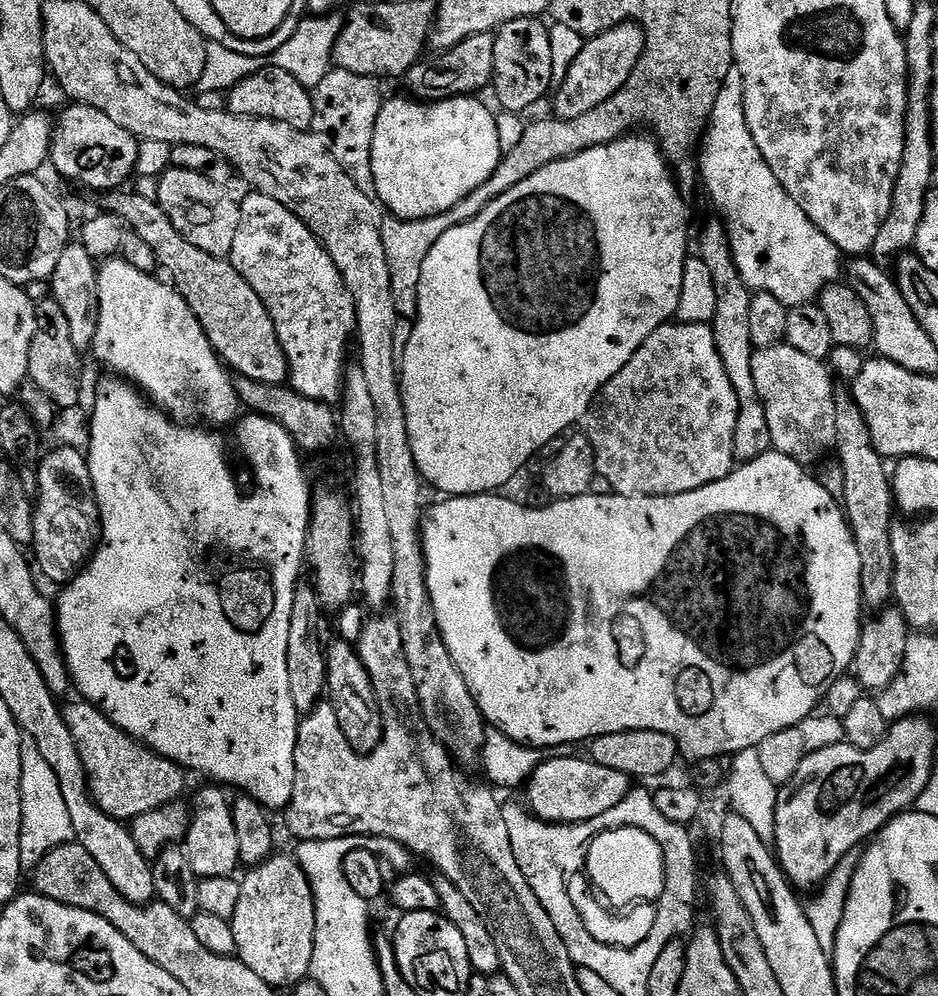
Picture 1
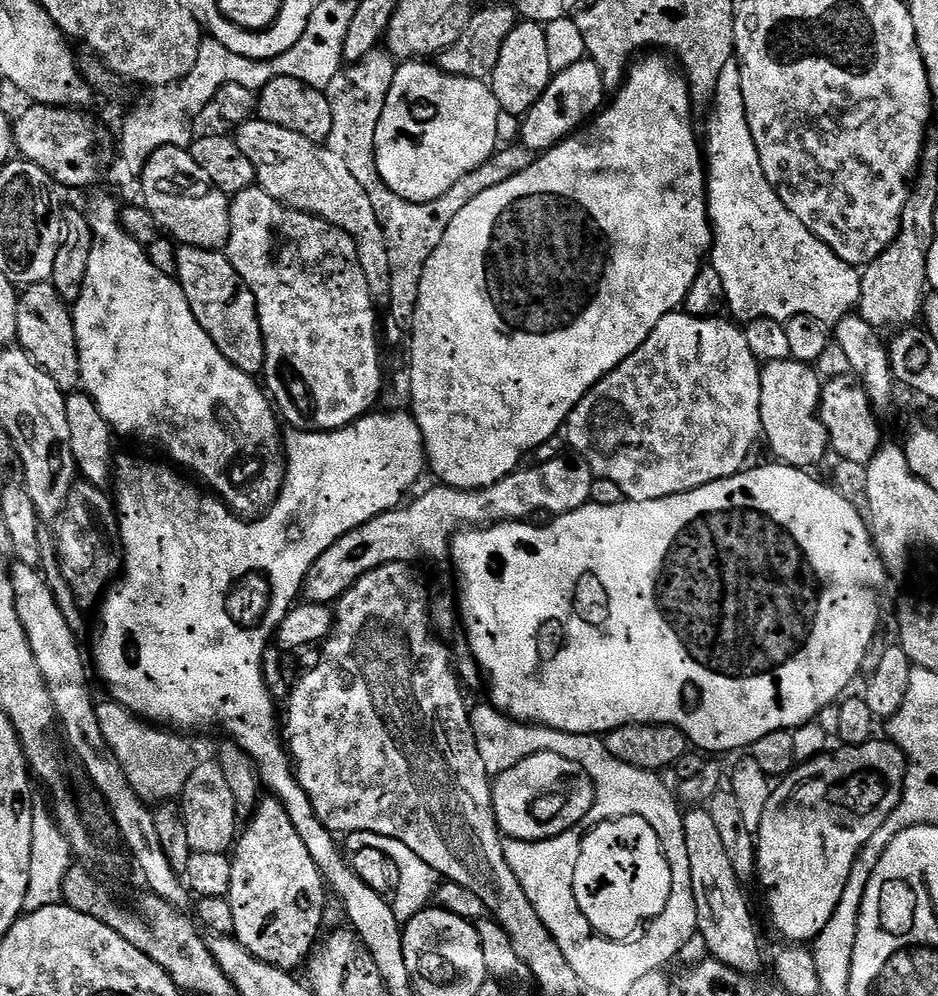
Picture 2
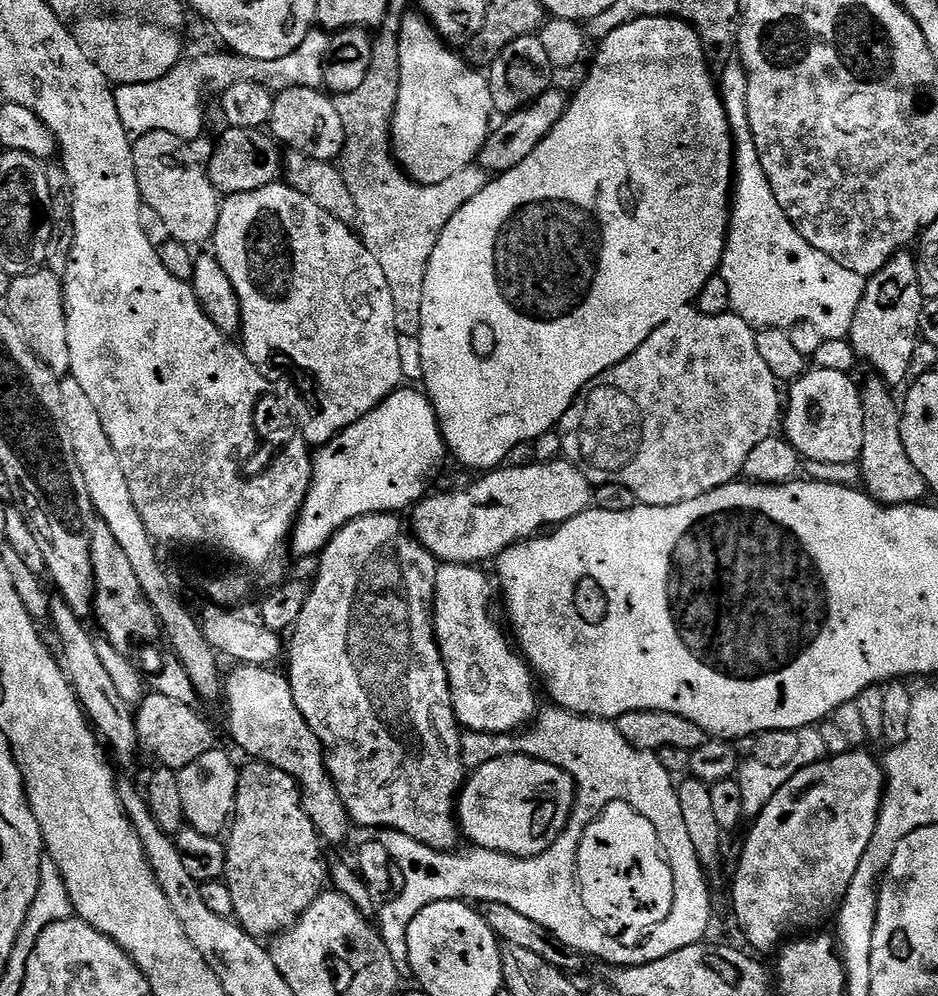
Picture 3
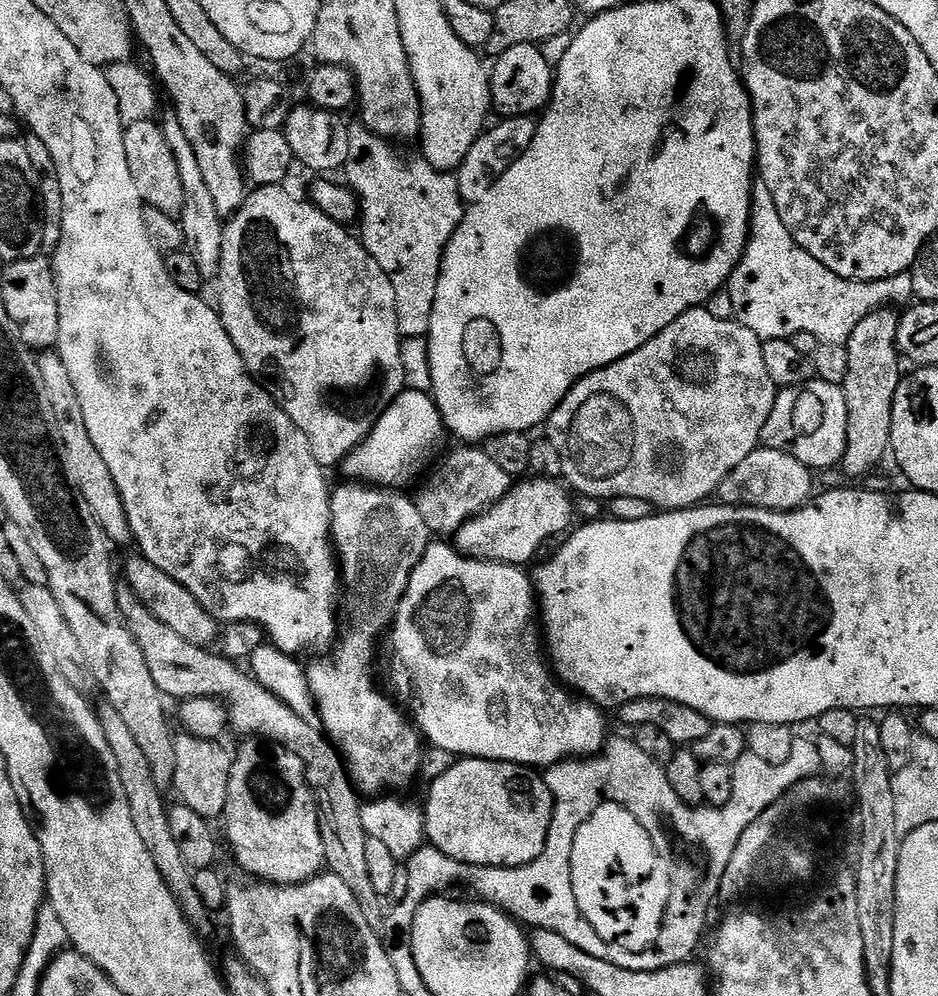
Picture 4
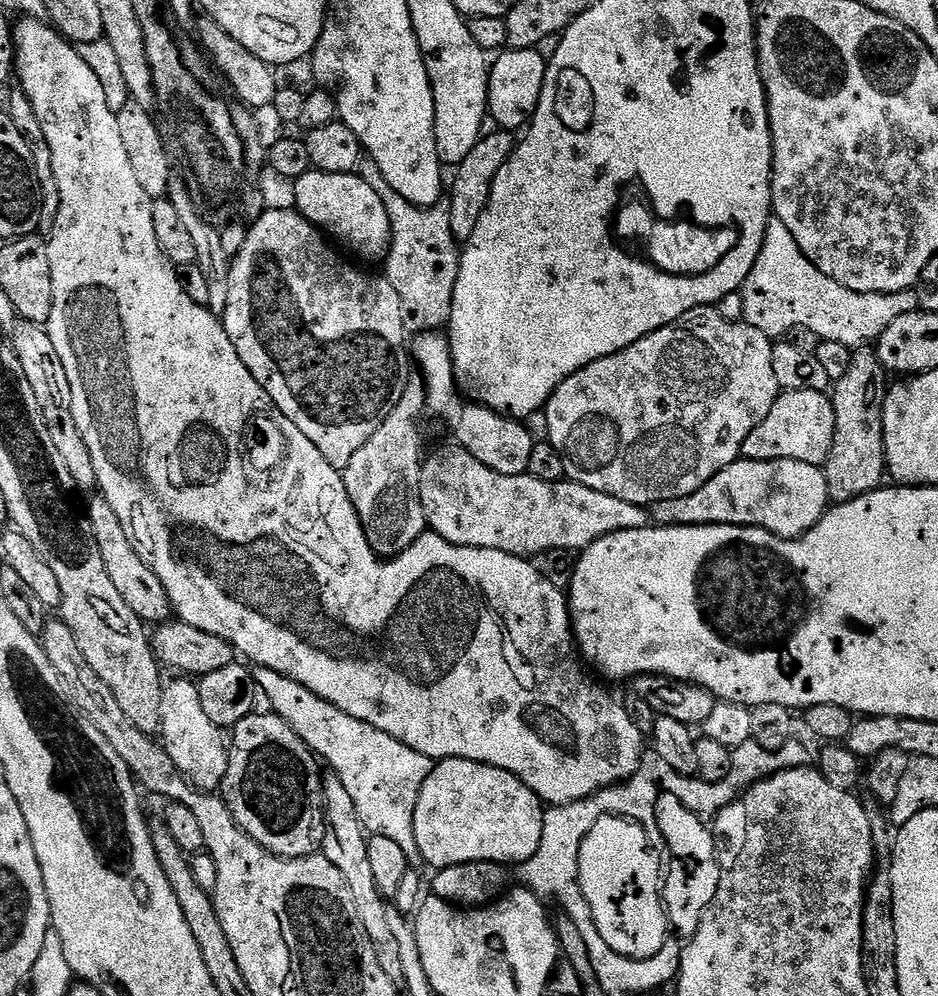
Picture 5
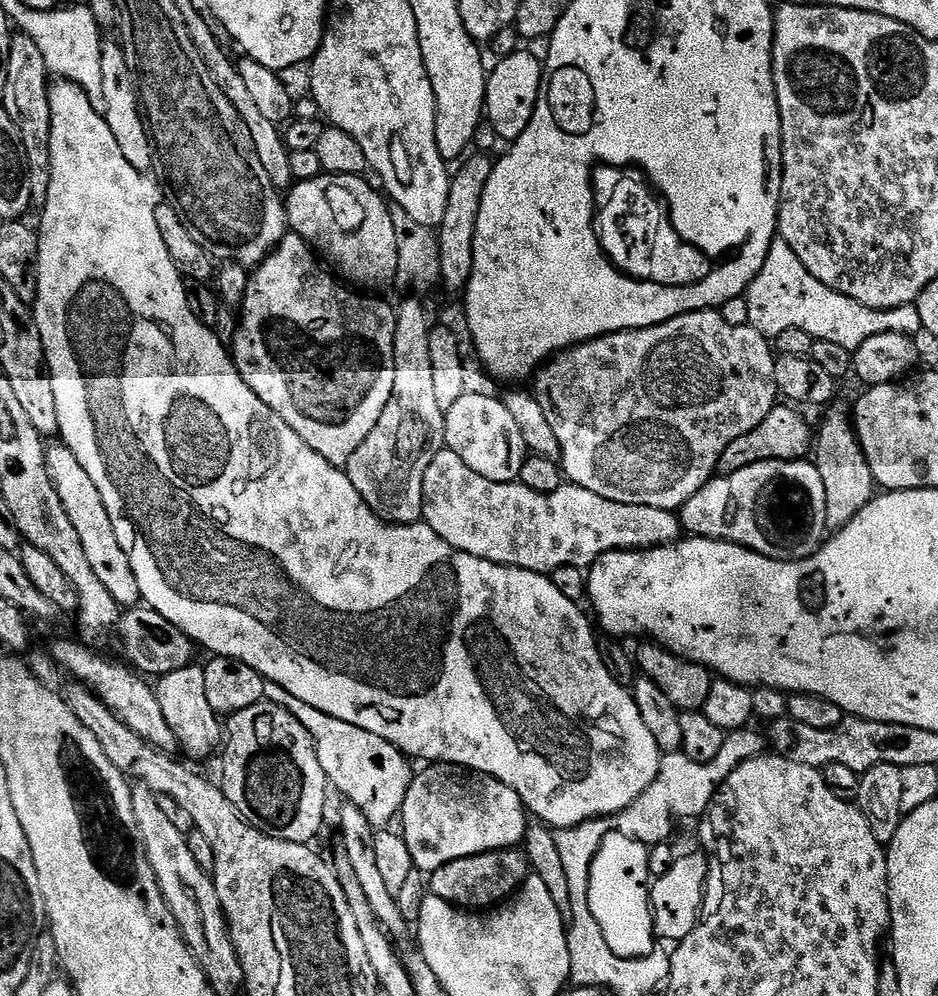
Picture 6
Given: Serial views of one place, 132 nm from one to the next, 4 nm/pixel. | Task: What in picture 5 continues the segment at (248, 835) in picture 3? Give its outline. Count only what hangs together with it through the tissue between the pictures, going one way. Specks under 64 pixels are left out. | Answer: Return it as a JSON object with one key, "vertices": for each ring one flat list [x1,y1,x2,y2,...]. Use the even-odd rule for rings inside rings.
{"vertices":[[268,710,259,712,260,711,257,711,251,716,242,718,242,722,238,722,235,728,231,729,226,778,222,785,222,795,226,802,226,806,230,810,230,814,238,822,238,826,242,831,246,834,250,834,250,838,254,838,254,842,258,842,258,846,262,846,267,852,273,852,275,856,284,856,287,860,293,860,299,856,310,856,319,853,324,842,324,814,326,805,324,802,322,771,320,772,321,765,318,763,318,757,308,748,306,742,298,736,282,717,273,714]]}

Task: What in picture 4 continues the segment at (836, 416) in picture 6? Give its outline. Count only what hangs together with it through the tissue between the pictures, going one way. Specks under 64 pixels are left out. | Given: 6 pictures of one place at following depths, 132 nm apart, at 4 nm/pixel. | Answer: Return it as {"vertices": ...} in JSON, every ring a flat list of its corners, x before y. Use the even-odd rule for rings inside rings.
{"vertices":[[891,307,871,312,850,334,847,342,849,369,843,382,848,407,848,437,842,469,848,476,864,476,887,457,892,443,894,394,902,379,902,355,896,346,901,313]]}

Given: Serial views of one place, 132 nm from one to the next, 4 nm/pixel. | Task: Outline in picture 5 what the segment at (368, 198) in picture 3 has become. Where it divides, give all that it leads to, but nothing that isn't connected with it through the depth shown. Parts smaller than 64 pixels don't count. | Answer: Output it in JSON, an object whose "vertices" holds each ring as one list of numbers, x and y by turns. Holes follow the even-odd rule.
{"vertices":[[365,159,359,165,358,174,366,182,366,186,370,186,374,190,374,194,378,194,378,198,382,198,382,206,386,206,386,214,390,214,390,230,392,231,392,240,388,243,388,254,383,261,383,275,390,282,390,286,394,286,394,290,398,290,398,298,402,302,402,322,404,323,405,333,415,334,418,332,434,332,443,329,448,323,450,314,452,313,452,303,454,302,454,286,458,282,458,266,460,265,461,249,458,247,458,241,454,238,454,234,450,230,450,214,448,213,448,204,441,202,433,204,431,208,419,208,410,202,406,202,406,198,402,198,402,194,398,194,386,183,382,178,382,174,378,170,378,166,370,159]]}

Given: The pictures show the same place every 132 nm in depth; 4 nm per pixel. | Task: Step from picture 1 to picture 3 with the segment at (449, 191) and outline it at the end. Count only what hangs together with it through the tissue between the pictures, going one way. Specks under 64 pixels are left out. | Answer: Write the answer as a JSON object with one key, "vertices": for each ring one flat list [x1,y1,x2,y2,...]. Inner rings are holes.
{"vertices":[[419,14,401,19,398,62,400,89,392,119,391,153,417,184,446,182,450,174,469,167,488,141,494,109,487,75,445,44]]}

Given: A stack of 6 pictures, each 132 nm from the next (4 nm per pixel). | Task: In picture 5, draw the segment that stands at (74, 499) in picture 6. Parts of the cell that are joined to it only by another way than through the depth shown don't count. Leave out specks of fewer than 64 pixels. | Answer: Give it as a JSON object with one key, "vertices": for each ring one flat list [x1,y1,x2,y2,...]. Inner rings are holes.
{"vertices":[[96,498,89,508,86,508,88,527,92,529,92,537,96,543,96,549,103,562,104,569,118,594,126,601,131,612,145,624,156,626,165,623,172,614,169,596,165,587,152,568,142,562,142,558,133,548,126,530,122,530,122,522,118,522,118,514,110,510,110,502,102,498]]}

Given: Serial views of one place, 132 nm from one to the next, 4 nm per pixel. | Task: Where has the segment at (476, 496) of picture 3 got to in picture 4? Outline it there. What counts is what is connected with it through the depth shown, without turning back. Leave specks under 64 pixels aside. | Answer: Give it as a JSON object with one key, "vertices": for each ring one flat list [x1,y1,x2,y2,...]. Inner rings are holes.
{"vertices":[[536,476,528,479,513,483,511,490,493,508,466,521,454,534,456,551,469,560,495,560,498,564,528,566,547,540,563,537,573,527,574,500,572,504,569,489,556,478]]}

